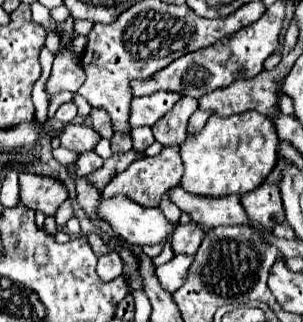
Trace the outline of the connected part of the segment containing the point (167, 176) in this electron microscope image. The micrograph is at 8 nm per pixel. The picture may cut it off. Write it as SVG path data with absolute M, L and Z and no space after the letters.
M163 147L157 157L143 157L133 161L123 173L119 173L105 189L103 197L113 197L117 193L125 193L129 199L137 201L143 207L157 207L163 193L173 185L179 185L183 175L183 161L179 155L179 147Z

